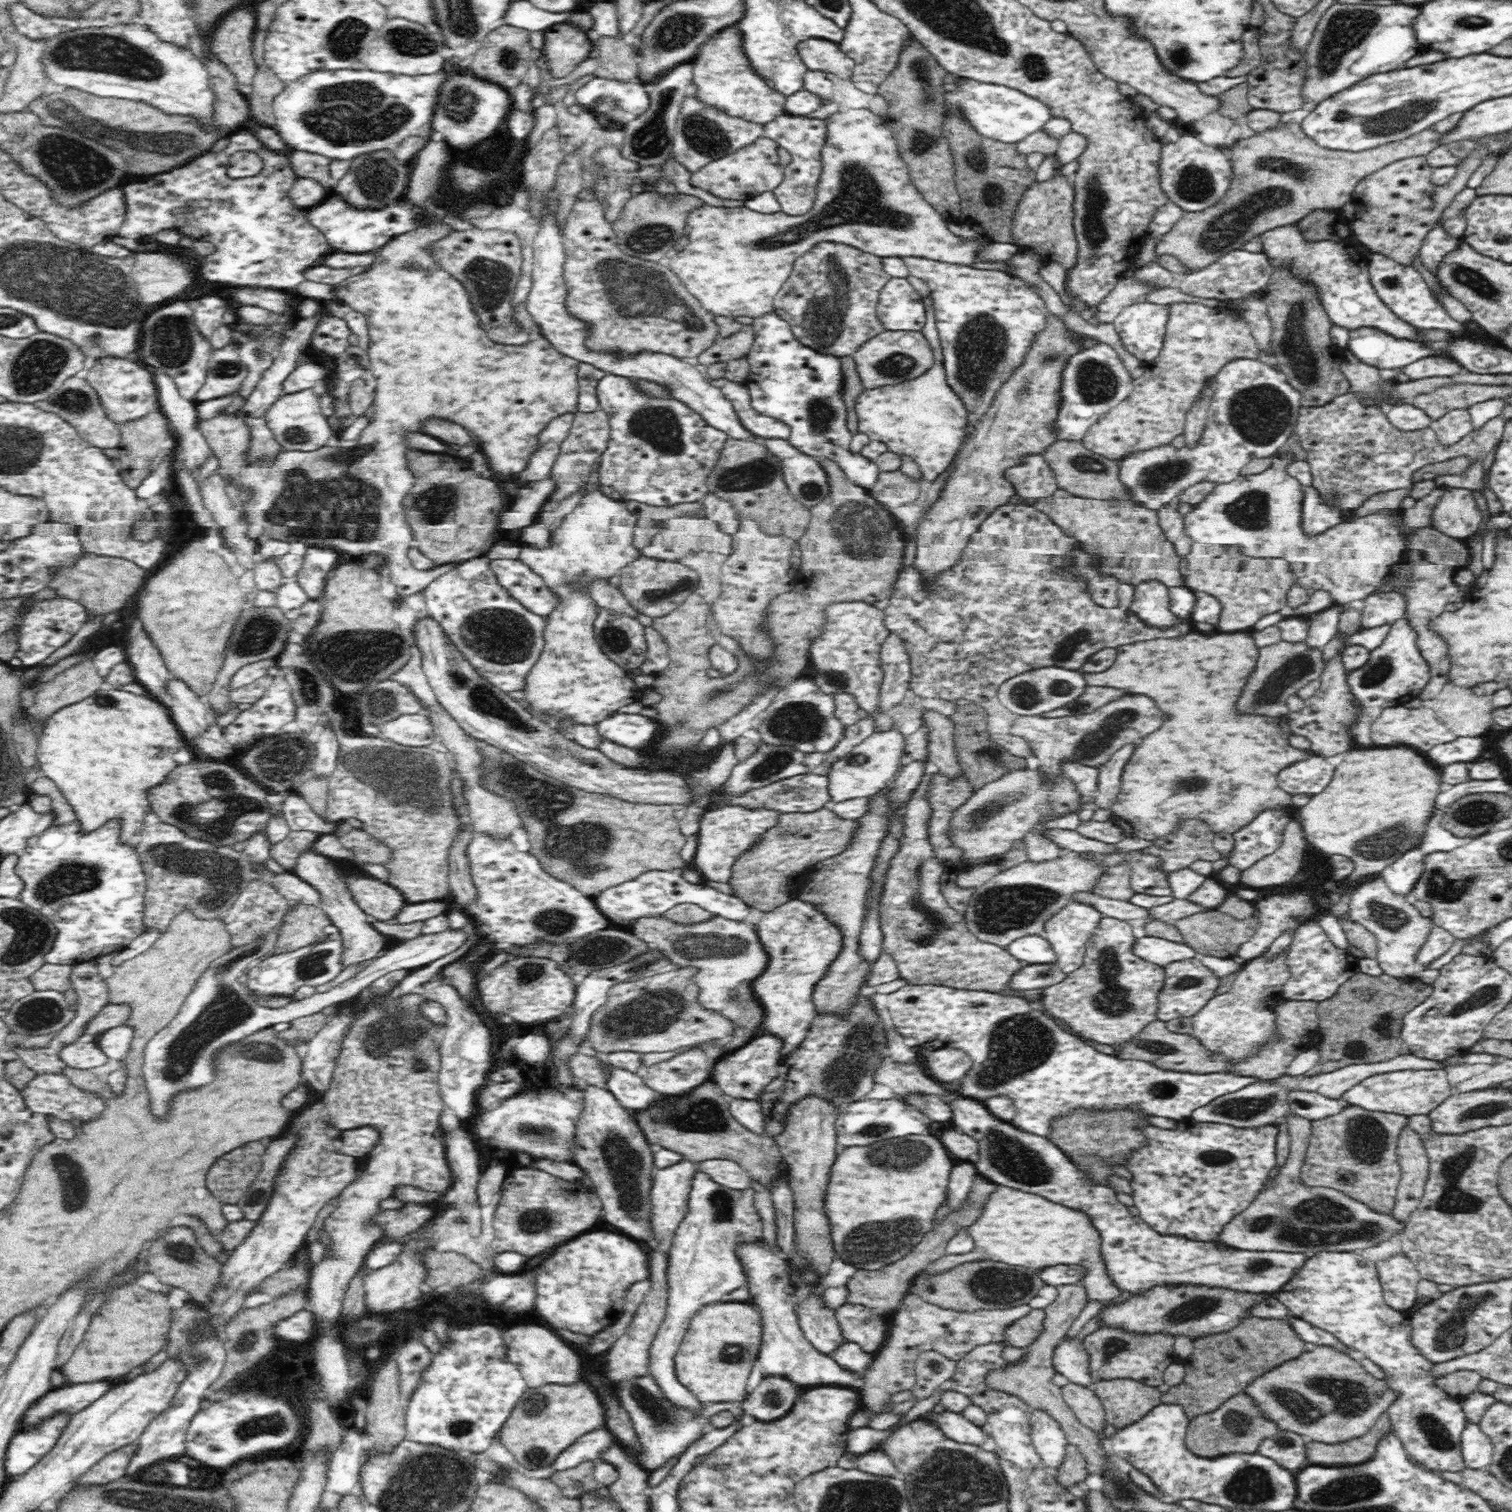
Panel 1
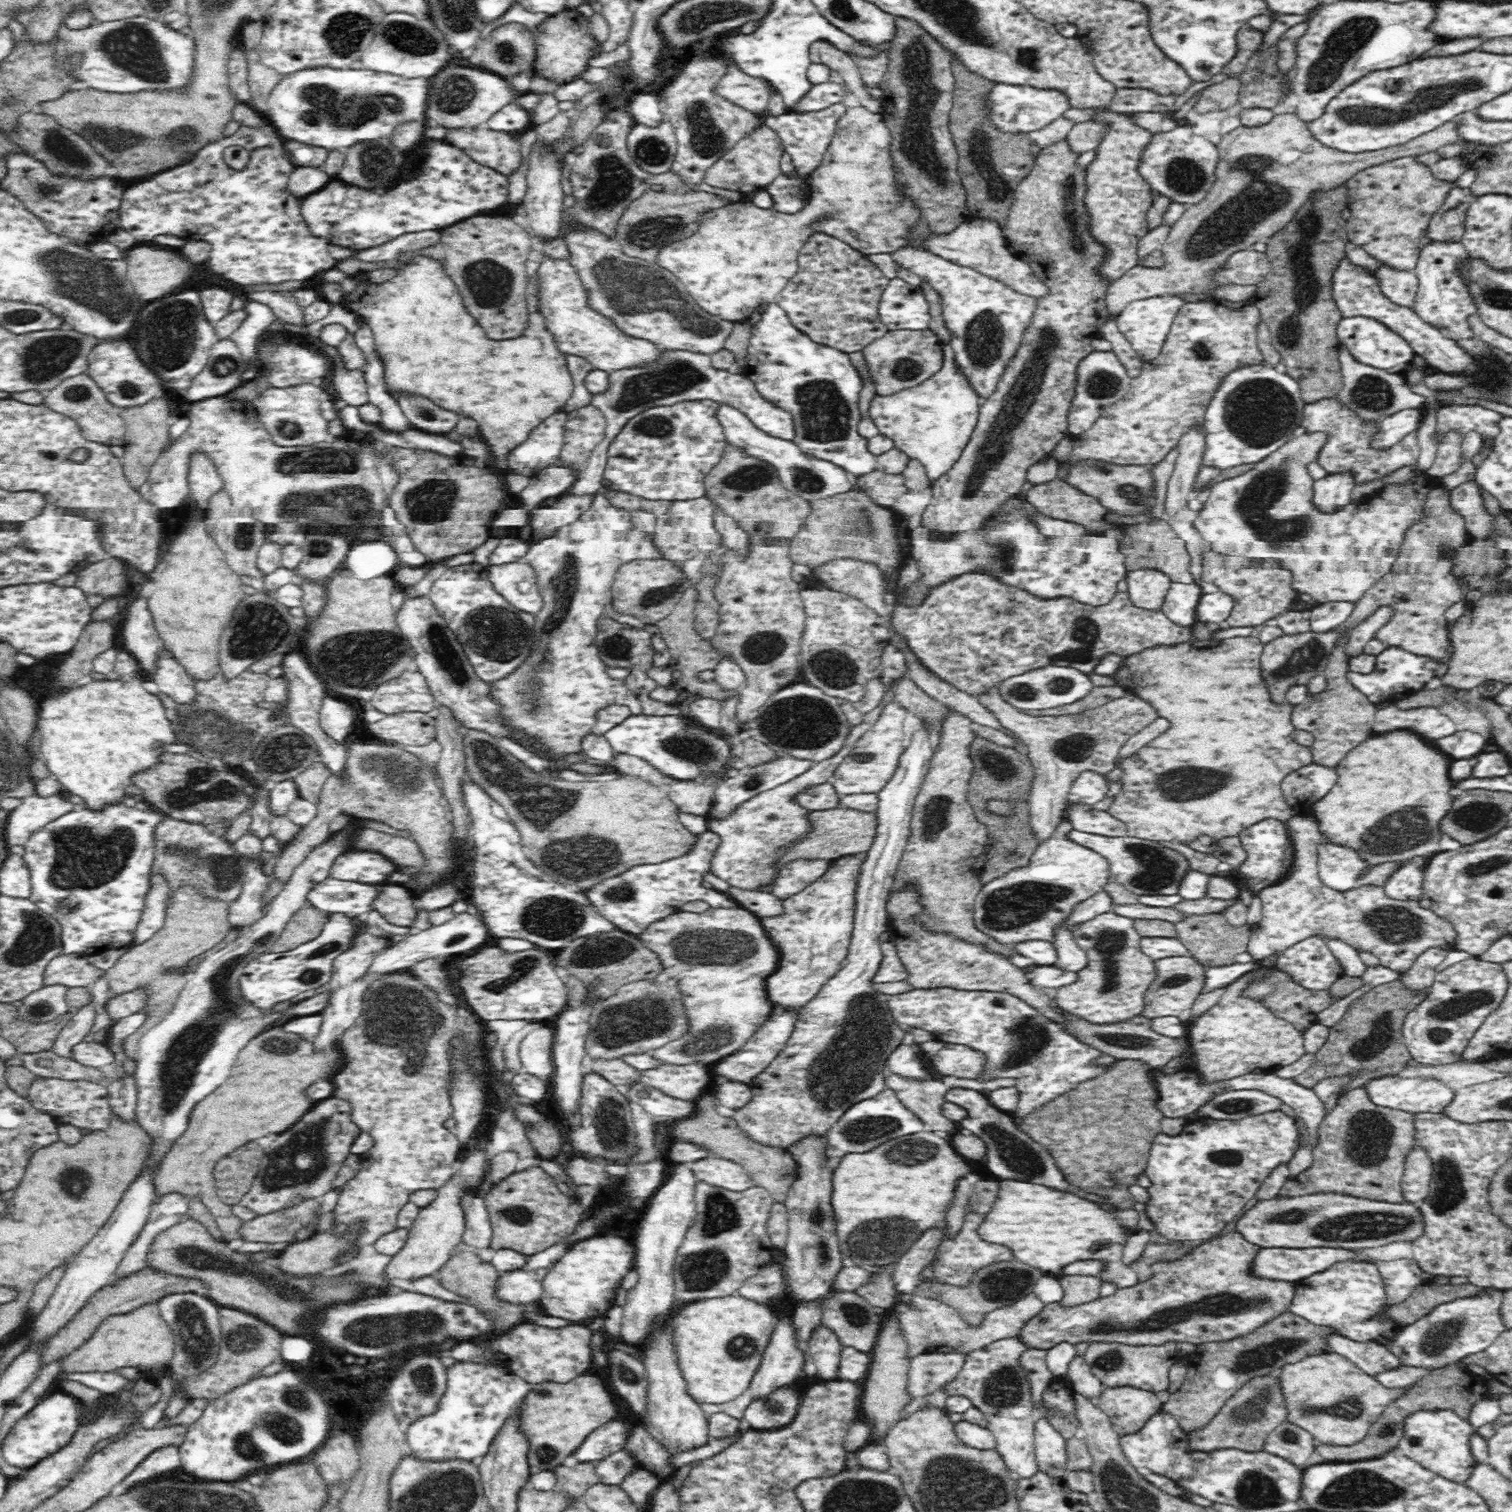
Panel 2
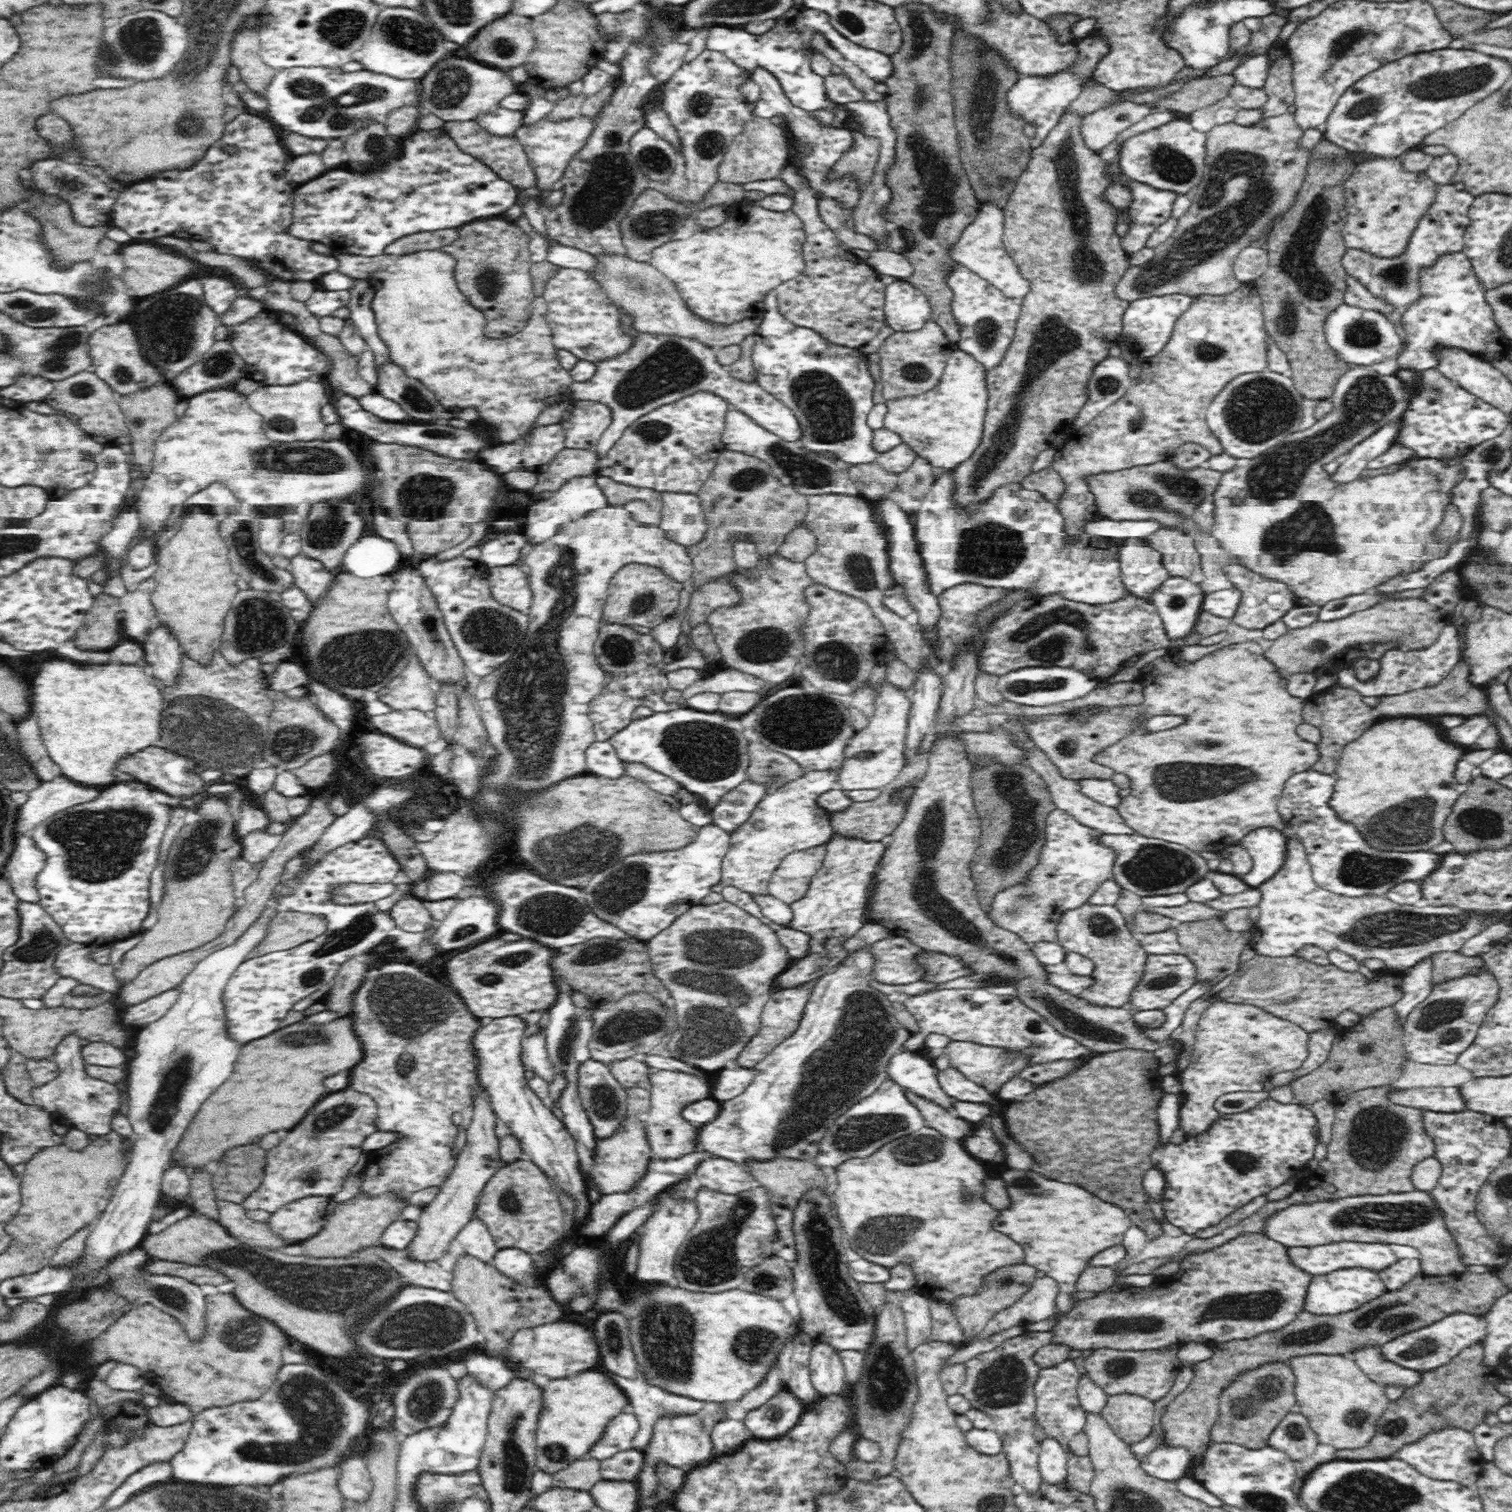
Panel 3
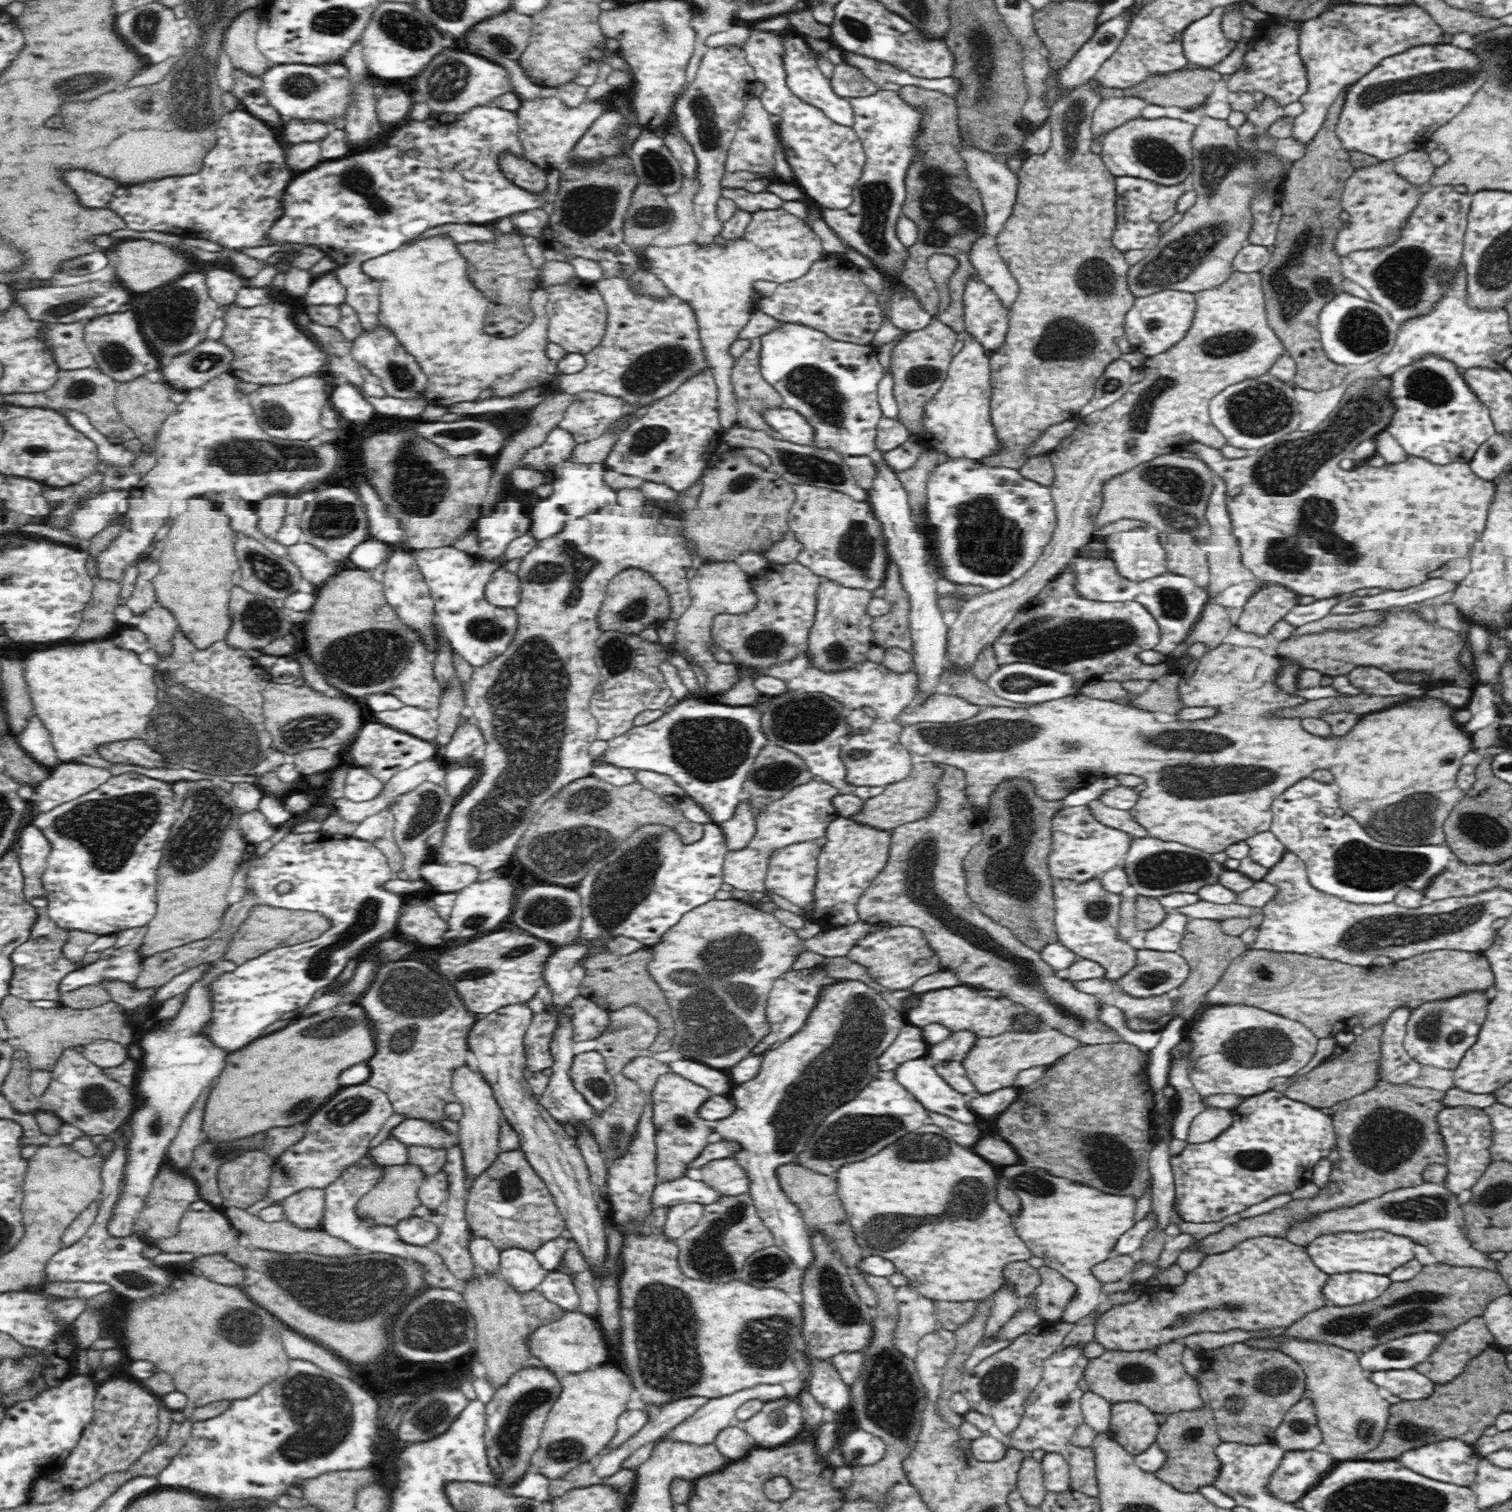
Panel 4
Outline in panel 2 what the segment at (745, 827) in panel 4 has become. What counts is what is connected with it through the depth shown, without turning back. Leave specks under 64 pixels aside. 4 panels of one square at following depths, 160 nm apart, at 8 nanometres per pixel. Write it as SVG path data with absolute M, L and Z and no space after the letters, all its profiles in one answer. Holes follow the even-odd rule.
M784 755L755 767L746 767L741 764L740 767L738 766L738 770L733 777L722 780L714 788L713 802L707 815L708 819L727 819L743 802L754 798L754 796L761 792L776 788L776 786L780 786L800 776L800 774L805 773L809 768L812 768L815 763L812 760L796 759L789 755Z

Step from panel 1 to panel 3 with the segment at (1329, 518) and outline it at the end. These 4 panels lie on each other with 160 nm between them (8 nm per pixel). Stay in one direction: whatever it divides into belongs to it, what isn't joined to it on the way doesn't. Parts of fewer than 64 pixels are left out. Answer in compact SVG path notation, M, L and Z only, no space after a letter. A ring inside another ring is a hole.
M1400 420L1387 424L1371 434L1366 440L1359 442L1339 463L1339 468L1332 474L1336 482L1352 482L1366 470L1367 464L1378 456L1382 456L1393 443L1396 443L1401 430Z

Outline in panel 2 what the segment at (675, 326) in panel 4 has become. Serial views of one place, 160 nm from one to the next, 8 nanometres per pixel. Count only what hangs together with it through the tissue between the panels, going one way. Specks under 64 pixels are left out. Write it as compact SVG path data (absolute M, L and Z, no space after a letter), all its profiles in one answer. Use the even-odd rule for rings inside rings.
M660 348L658 360L636 366L606 372L609 378L608 389L602 393L592 393L590 404L599 408L606 418L604 438L591 452L586 465L579 472L576 482L567 490L571 496L596 494L603 484L603 474L608 460L608 449L615 435L620 434L623 426L631 419L642 414L650 407L672 406L679 402L710 399L720 404L733 406L740 410L756 428L770 436L792 441L795 437L795 424L790 413L780 409L764 398L745 374L737 370L716 370L711 363L711 355L687 350L668 350Z

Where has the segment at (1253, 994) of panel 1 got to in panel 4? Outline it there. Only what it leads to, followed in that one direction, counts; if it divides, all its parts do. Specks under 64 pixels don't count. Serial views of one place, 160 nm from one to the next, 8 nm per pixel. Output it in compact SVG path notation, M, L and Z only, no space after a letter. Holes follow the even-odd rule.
M1242 1004L1211 1005L1193 1025L1187 1038L1192 1047L1187 1058L1188 1078L1202 1097L1228 1093L1248 1098L1263 1094L1270 1090L1272 1078L1290 1078L1306 1066L1316 1054L1319 1041L1307 1026L1296 1019ZM1206 1106L1206 1112L1198 1114L1192 1120L1192 1126L1190 1126L1190 1132L1187 1138L1190 1144L1210 1142L1216 1139L1219 1134L1226 1132L1234 1123L1231 1110Z

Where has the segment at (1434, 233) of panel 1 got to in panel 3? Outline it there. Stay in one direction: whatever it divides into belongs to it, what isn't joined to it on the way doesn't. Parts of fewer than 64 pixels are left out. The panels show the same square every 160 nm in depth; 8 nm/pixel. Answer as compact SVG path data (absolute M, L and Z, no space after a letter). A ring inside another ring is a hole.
M1463 251L1442 255L1432 268L1422 270L1420 280L1420 300L1402 312L1404 340L1396 358L1397 370L1422 371L1437 367L1436 347L1458 347L1484 361L1507 355L1511 342L1495 324L1494 311L1485 299L1485 290Z

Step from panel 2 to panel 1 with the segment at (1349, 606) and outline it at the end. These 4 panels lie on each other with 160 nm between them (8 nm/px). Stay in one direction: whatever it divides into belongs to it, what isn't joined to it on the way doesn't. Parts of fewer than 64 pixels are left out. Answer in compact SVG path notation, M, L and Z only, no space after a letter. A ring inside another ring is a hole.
M1334 604L1324 611L1316 612L1308 616L1309 629L1305 639L1308 647L1323 649L1323 647L1338 636L1340 614L1345 610L1344 606Z

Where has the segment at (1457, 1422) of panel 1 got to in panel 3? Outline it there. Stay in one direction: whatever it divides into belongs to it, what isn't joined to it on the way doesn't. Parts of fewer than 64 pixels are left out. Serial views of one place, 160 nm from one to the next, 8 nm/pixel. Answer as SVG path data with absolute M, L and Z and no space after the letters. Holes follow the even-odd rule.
M1345 1267L1330 1274L1311 1278L1304 1302L1304 1310L1307 1313L1319 1314L1320 1316L1337 1316L1340 1313L1356 1310L1359 1306L1380 1297L1386 1291L1386 1285L1377 1271L1362 1267ZM1445 1427L1441 1431L1431 1432L1418 1442L1405 1444L1396 1451L1398 1458L1410 1463L1420 1474L1433 1479L1446 1479L1458 1482L1462 1486L1475 1488L1486 1460L1476 1446L1473 1433L1458 1427Z

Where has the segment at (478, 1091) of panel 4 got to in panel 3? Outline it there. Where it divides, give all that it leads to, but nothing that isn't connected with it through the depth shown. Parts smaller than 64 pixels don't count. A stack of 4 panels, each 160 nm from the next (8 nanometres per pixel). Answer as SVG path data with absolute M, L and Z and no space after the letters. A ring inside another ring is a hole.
M473 1098L474 1114L466 1128L466 1142L455 1160L454 1168L439 1187L438 1194L422 1210L418 1220L418 1232L410 1243L411 1260L436 1260L448 1252L450 1240L473 1220L474 1208L478 1204L482 1189L493 1174L505 1164L499 1157L499 1138L496 1136L497 1116L492 1109L489 1098Z

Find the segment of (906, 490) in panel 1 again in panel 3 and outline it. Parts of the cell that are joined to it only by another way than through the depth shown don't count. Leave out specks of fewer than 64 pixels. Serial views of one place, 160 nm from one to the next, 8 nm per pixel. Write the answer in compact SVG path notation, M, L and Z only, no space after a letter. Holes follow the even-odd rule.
M876 461L865 465L850 465L850 478L857 483L859 495L871 503L898 487L898 475L884 470Z

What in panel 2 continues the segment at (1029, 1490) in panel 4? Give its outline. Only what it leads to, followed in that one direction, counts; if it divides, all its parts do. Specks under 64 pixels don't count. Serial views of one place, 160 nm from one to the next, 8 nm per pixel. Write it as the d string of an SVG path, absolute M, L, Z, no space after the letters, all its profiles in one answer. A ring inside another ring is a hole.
M1020 1336L994 1341L984 1348L969 1352L965 1356L965 1363L957 1377L945 1386L949 1395L965 1396L971 1400L974 1407L984 1413L987 1418L987 1429L995 1436L996 1450L1003 1458L1008 1470L1018 1474L1020 1479L1032 1478L1038 1471L1035 1455L1034 1408L1031 1403L1031 1386L1026 1371L1021 1365L1022 1353L1029 1346L1024 1344Z

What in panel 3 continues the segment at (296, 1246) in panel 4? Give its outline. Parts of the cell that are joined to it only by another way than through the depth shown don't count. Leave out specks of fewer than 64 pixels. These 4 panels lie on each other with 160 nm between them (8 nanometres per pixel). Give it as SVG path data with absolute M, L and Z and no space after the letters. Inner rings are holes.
M225 1201L218 1207L218 1222L241 1243L253 1247L282 1248L294 1241L288 1241L278 1233L272 1233L267 1223L256 1223L247 1215L247 1210L239 1204Z

